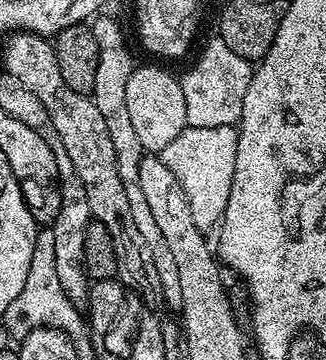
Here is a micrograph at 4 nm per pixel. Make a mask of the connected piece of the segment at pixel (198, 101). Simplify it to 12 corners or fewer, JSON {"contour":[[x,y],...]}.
{"contour":[[212,36],[179,75],[193,130],[235,127],[253,63]]}

